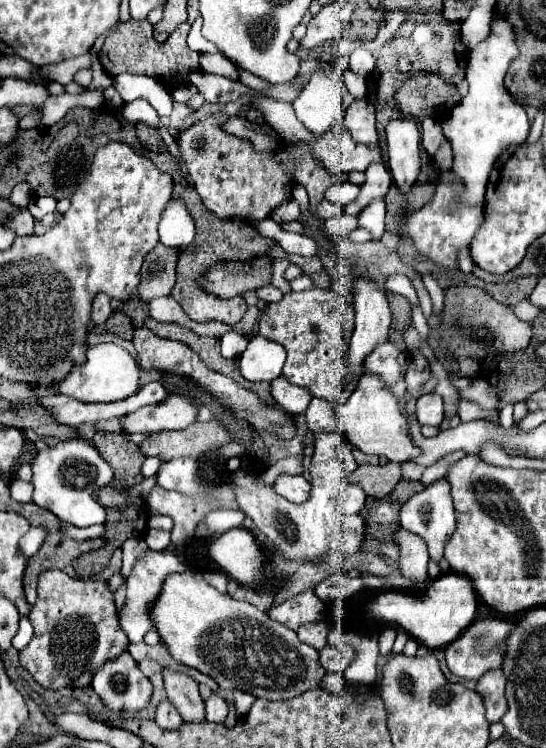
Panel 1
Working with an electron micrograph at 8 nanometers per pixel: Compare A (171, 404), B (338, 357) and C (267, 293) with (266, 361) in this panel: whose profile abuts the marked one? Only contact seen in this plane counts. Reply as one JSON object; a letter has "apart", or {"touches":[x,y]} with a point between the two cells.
{"A":"apart","B":{"touches":[275,342]},"C":"apart"}

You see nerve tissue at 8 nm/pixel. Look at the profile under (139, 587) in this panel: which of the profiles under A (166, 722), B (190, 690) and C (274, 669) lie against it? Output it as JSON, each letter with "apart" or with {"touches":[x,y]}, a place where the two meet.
{"A":"apart","B":"apart","C":{"touches":[158,593]}}

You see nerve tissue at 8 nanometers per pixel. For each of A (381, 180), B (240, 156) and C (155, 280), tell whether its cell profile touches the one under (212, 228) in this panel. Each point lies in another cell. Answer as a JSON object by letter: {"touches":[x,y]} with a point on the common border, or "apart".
{"A":"apart","B":{"touches":[213,212]},"C":{"touches":[176,271]}}

